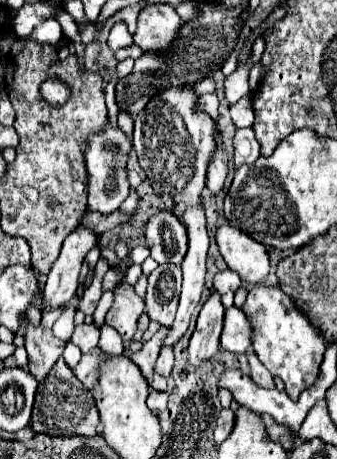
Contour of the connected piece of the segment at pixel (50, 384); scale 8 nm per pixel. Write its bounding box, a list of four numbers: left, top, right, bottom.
[31,357,99,437]

